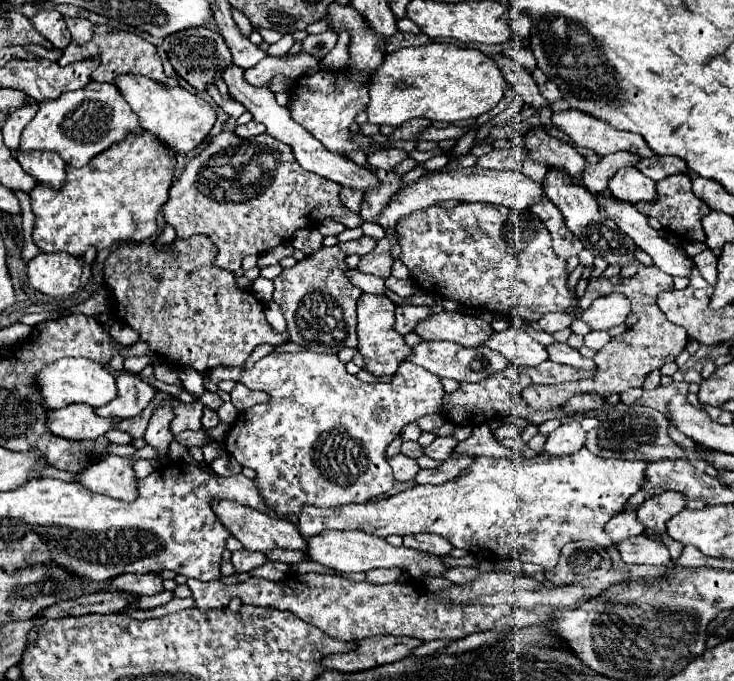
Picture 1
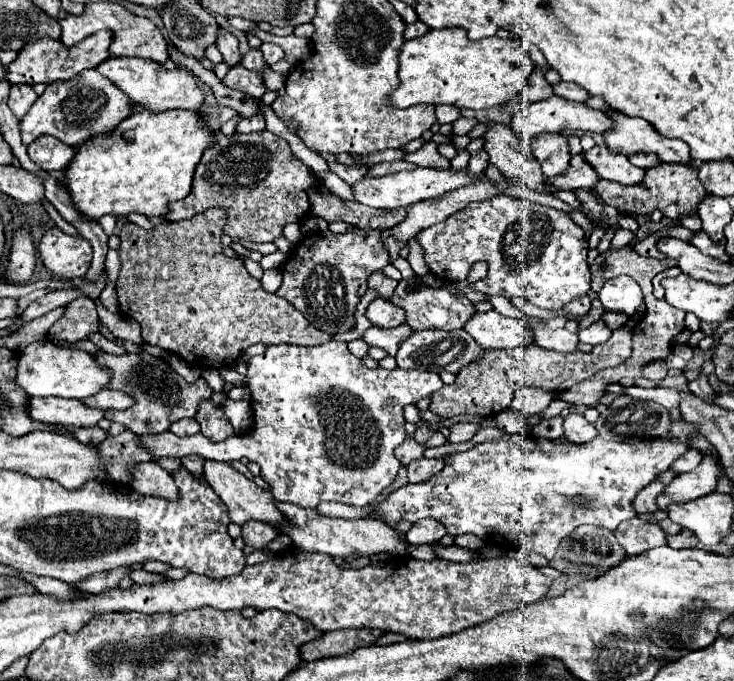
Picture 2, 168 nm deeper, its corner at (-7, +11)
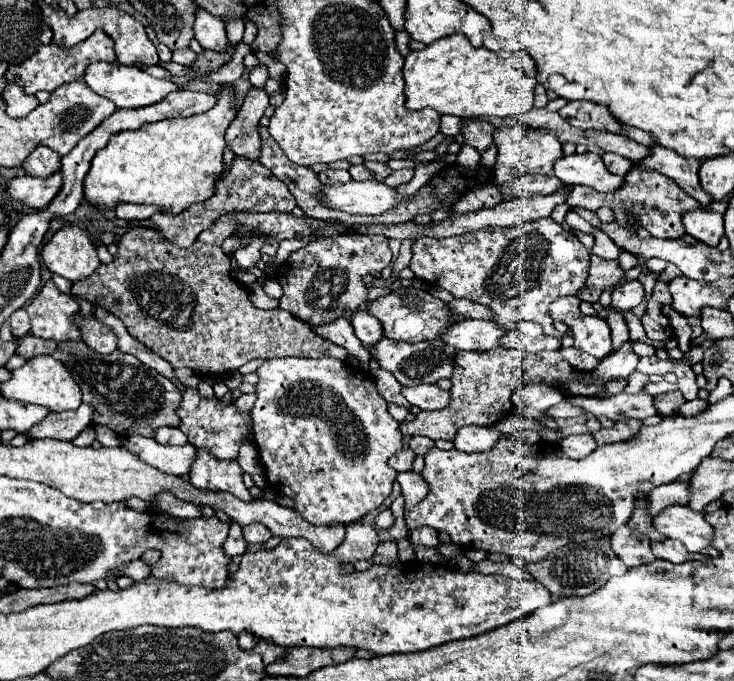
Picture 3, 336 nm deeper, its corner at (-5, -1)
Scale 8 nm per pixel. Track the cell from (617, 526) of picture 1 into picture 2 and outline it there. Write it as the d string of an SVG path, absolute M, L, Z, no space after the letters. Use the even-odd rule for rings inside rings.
M654 480L652 484L648 484L634 500L634 510L636 514L648 514L648 512L656 512L658 506L656 506L656 496L660 492L664 492L666 486L660 482L660 480Z

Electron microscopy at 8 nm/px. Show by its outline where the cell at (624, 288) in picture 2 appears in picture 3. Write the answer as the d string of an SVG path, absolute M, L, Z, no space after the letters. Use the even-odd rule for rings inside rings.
M638 280L620 284L612 290L612 308L616 312L630 312L632 308L636 308L644 298L644 288Z

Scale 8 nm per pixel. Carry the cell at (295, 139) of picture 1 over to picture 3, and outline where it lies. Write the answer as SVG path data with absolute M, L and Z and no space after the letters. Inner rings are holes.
M198 10L198 12L196 12L194 38L196 38L206 50L222 52L222 48L228 46L224 22L216 20L212 14L208 14L208 12L204 12L204 10Z

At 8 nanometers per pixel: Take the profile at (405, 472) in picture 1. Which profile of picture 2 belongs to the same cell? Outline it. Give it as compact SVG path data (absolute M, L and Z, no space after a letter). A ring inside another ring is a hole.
M406 438L398 448L396 448L396 458L402 462L402 466L408 466L412 460L416 458L422 458L422 452L424 452L424 446L416 444L414 438Z

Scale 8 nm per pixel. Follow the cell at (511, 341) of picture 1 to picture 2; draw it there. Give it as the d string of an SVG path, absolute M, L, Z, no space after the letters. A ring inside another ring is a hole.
M496 310L476 312L464 326L464 330L482 346L482 348L518 348L532 344L530 324L520 318L508 318Z

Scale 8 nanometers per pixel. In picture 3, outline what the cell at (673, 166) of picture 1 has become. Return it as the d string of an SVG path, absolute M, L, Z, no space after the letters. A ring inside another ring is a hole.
M602 154L602 160L608 166L608 170L612 174L618 174L618 176L626 176L636 166L632 160L628 160L628 158L620 156L620 154Z

